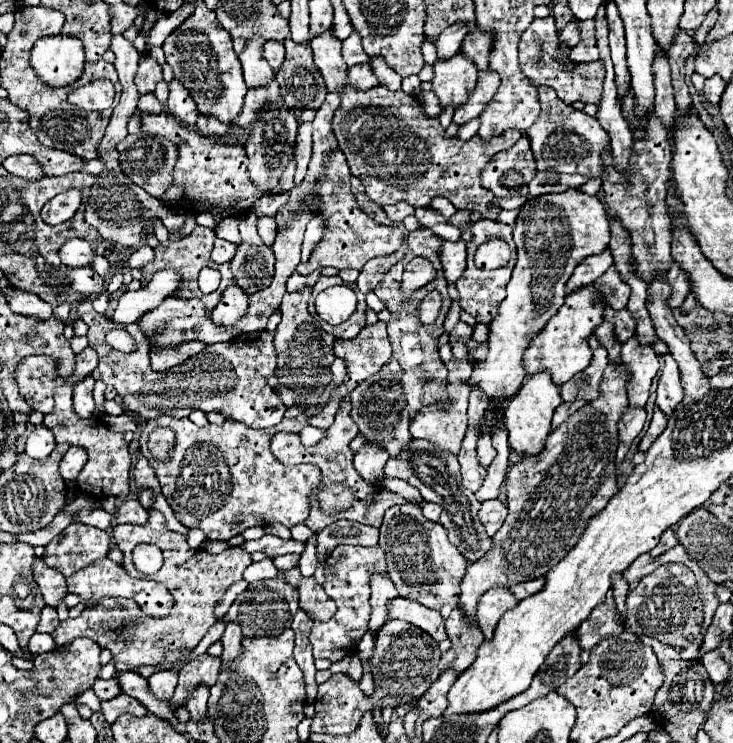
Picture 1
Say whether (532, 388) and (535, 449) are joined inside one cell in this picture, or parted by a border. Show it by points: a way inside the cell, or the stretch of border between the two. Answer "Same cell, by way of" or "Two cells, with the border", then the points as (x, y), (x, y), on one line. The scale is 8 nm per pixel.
Same cell, by way of (536, 418)

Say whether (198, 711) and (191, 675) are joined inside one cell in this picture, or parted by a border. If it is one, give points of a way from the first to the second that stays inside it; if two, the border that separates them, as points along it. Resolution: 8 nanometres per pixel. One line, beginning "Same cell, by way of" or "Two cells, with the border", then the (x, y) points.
Two cells, with the border (184, 705), (186, 703), (186, 700), (189, 698), (190, 692), (193, 692), (194, 688), (198, 687), (198, 684), (205, 684), (208, 685), (210, 688)

